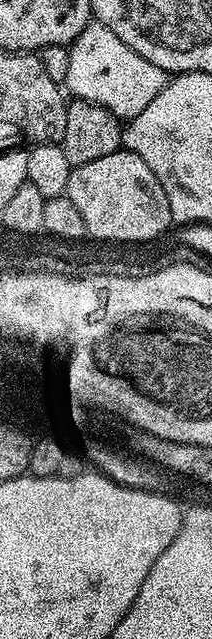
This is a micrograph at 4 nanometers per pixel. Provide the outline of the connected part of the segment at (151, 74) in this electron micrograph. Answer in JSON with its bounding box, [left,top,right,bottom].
[65,21,168,121]

